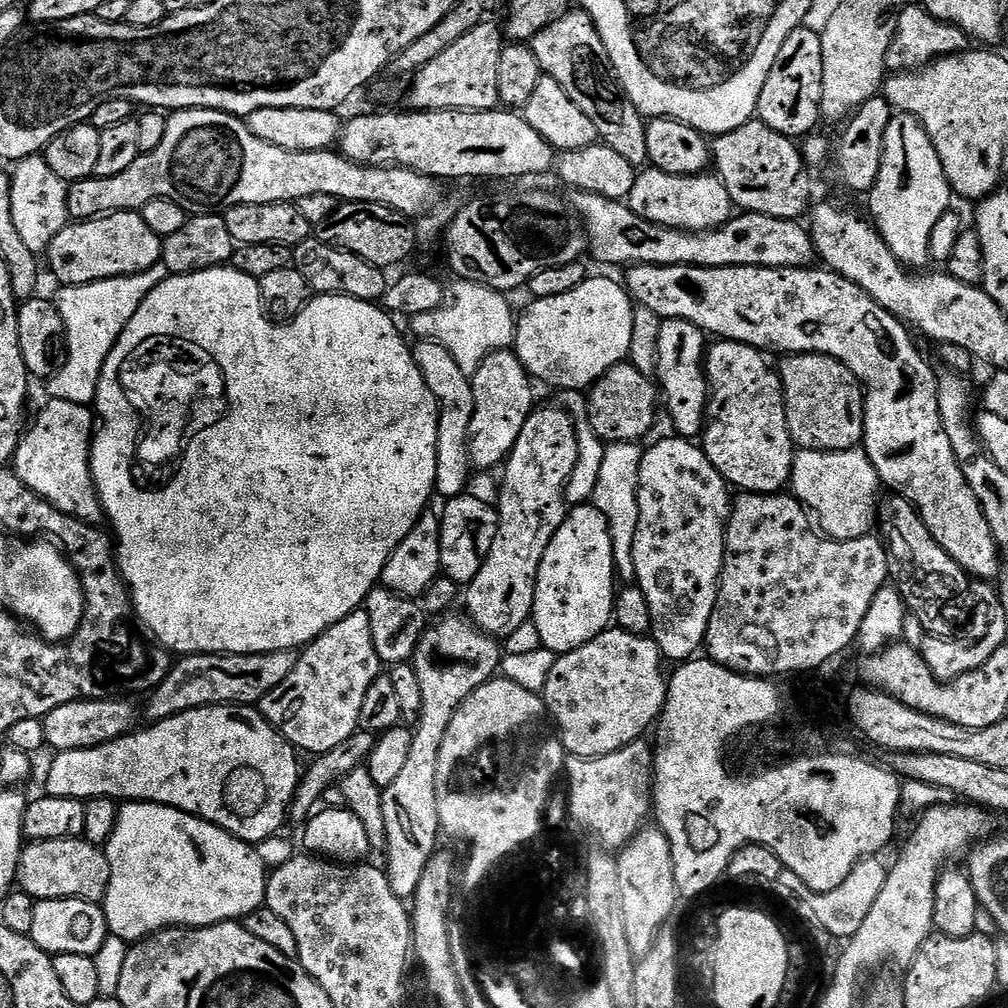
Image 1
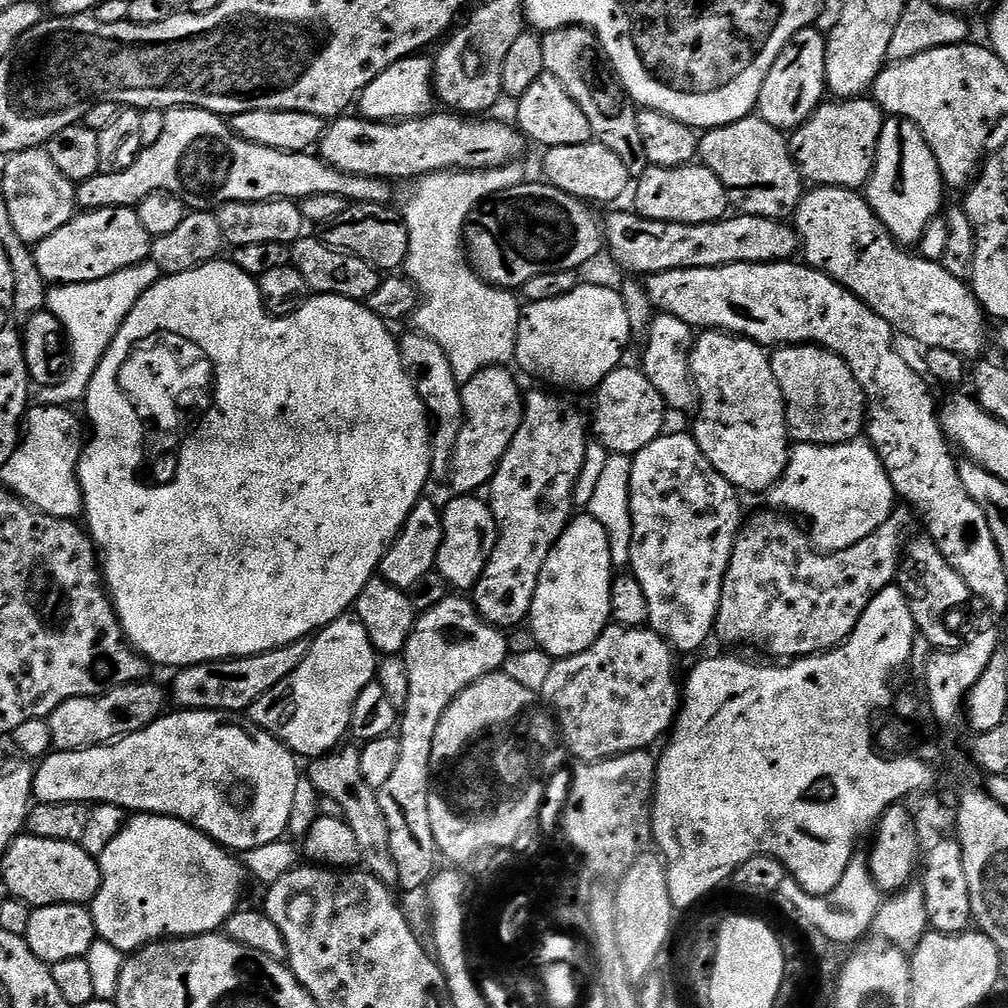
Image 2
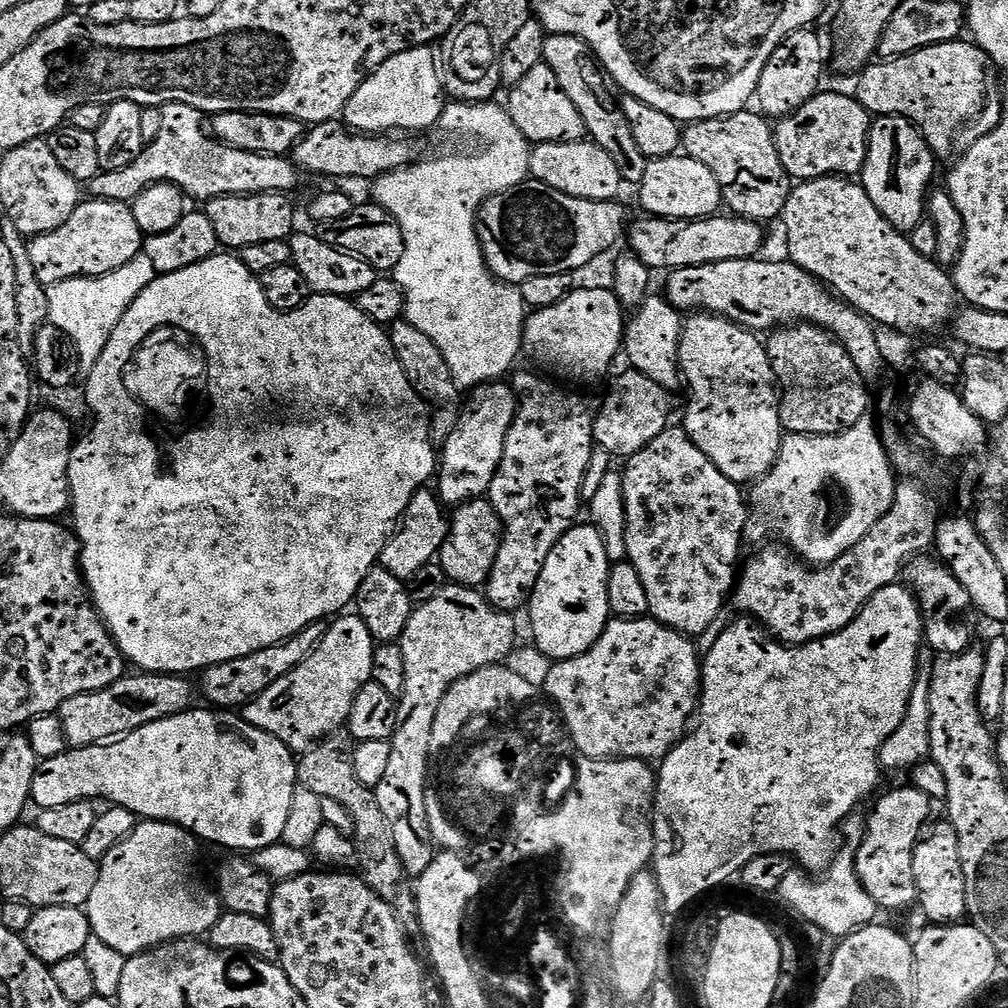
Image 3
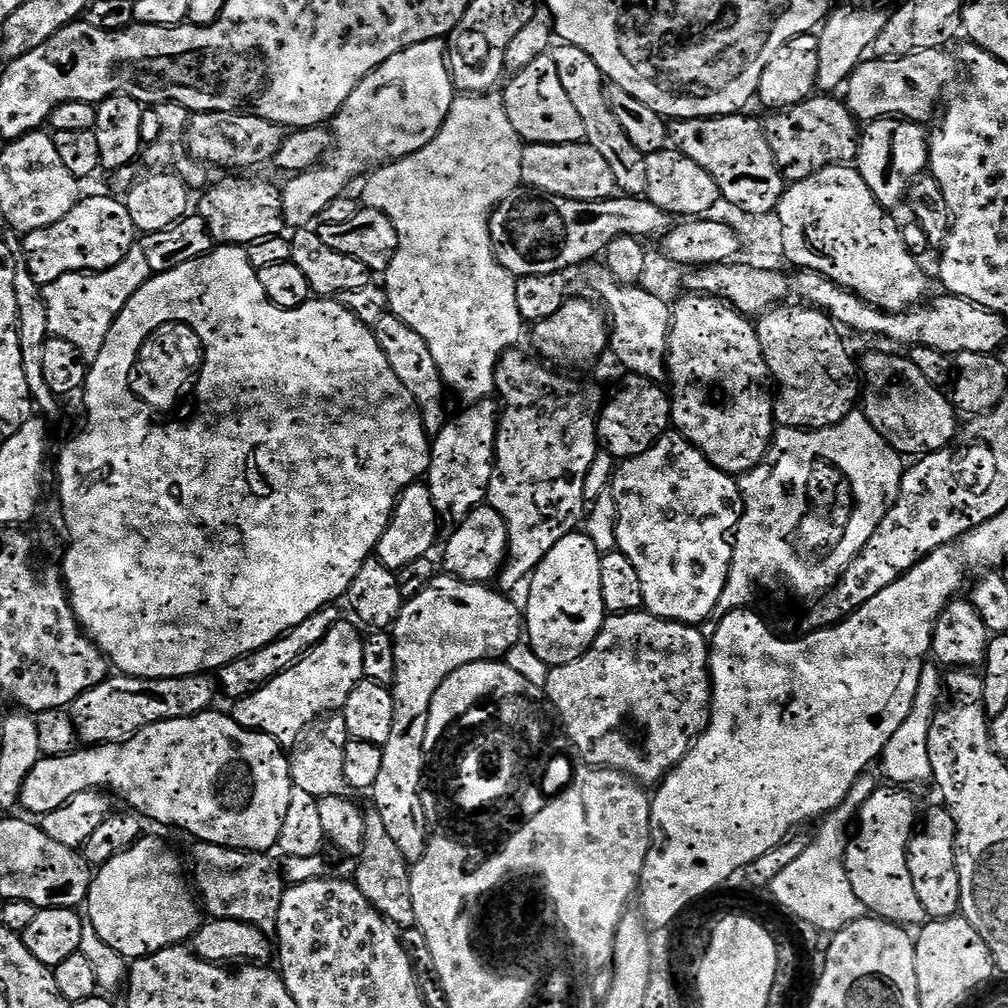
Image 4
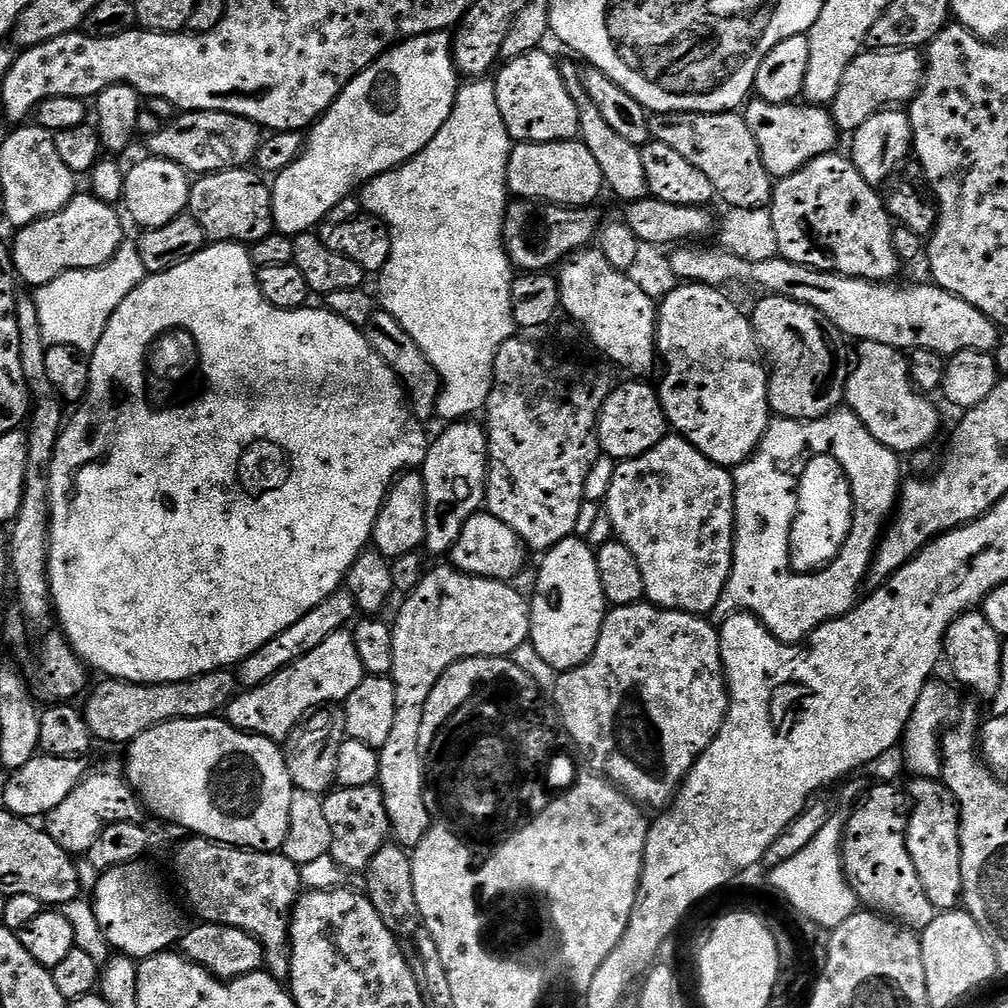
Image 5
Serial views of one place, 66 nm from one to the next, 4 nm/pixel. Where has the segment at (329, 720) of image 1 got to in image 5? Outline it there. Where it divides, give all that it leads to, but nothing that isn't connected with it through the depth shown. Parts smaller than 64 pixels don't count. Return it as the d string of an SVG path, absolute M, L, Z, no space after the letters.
M341 630L330 634L322 646L314 646L310 654L274 674L274 678L257 688L241 691L229 702L226 719L239 732L251 732L254 736L265 736L267 740L284 742L297 731L296 723L303 716L311 717L325 706L336 706L348 700L350 694L358 690L365 675L355 635L351 631Z

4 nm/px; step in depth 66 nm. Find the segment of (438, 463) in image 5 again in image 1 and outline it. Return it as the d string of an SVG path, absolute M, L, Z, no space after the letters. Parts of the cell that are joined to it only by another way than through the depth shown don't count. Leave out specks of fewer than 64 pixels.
M512 350L491 352L470 379L474 414L470 418L468 431L468 456L473 469L499 469L514 450L514 442L518 442L518 434L522 434L522 426L526 426L526 418L534 410L534 381Z

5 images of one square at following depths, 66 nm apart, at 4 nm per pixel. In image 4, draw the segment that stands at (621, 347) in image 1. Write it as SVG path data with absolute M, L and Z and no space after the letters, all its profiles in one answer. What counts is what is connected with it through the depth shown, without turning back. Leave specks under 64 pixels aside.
M570 298L562 310L558 310L558 314L550 314L550 318L538 321L531 329L532 344L537 352L535 355L553 365L576 370L572 368L584 368L594 363L603 352L607 353L610 348L610 321L605 309L599 303L596 304Z

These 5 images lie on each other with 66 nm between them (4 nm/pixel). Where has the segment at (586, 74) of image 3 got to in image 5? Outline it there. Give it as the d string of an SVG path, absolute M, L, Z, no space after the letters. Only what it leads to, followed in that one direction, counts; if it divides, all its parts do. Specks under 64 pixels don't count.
M564 62L560 64L560 73L566 82L566 90L570 90L576 103L580 119L579 139L590 150L590 154L594 154L594 159L598 161L598 166L604 175L607 191L609 193L612 191L618 199L624 200L623 202L649 199L646 169L642 167L640 148L635 144L626 142L626 138L622 138L622 134L614 134L613 127L606 122L606 118L602 118L601 111L598 110L598 106L594 106L594 102L589 98L588 92L584 88L581 69L578 70L574 65Z

